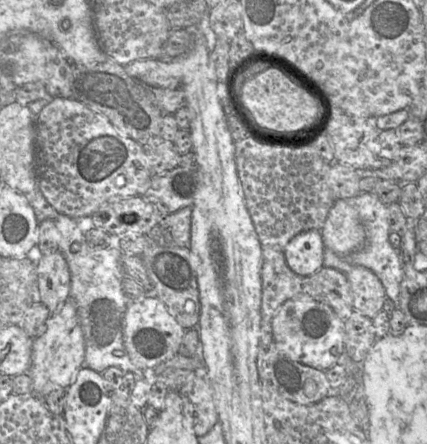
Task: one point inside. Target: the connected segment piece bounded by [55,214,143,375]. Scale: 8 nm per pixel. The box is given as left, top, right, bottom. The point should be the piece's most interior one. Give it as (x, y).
(96, 275)

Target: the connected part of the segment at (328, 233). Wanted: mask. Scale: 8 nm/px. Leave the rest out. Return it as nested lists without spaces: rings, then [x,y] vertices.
[[[336,199],[321,228],[324,247],[346,255],[364,246],[365,228],[357,209],[346,199]]]

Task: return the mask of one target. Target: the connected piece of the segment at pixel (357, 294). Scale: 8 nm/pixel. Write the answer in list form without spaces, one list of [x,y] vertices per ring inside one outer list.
[[[359,265],[353,266],[346,276],[353,294],[354,310],[372,320],[383,311],[386,292],[381,281],[370,269]]]

